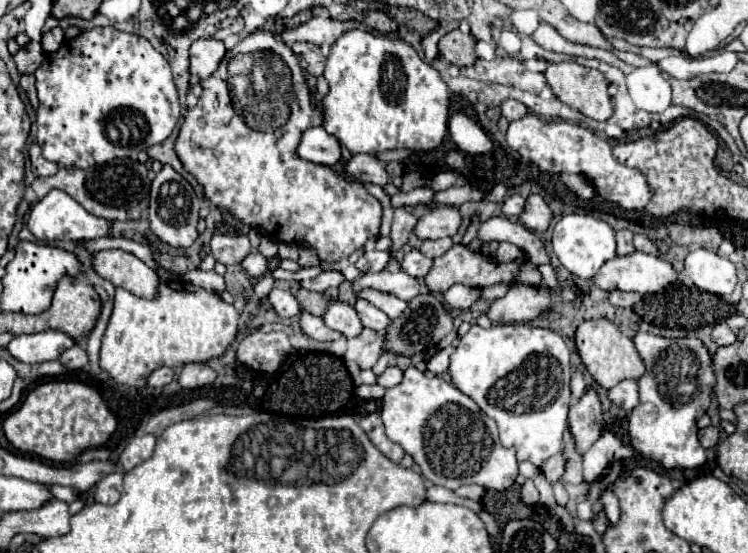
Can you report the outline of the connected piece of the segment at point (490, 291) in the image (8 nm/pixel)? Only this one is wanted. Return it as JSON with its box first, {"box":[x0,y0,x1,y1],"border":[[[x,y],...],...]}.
{"box":[480,284,510,300],"border":[[[494,284],[494,286],[486,286],[480,290],[480,298],[482,300],[496,300],[496,298],[502,298],[506,292],[508,292],[510,284]]]}

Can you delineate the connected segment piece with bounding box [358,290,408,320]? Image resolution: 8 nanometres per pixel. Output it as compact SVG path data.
M362 290L358 296L364 298L364 300L368 300L368 302L372 302L372 304L374 304L376 308L380 308L390 320L398 318L398 316L406 310L406 306L408 306L404 300L400 300L400 298L392 296L392 294L378 292L378 290Z

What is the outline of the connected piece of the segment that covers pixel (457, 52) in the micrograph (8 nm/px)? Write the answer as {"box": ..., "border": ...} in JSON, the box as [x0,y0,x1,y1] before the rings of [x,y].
{"box":[438,30,476,68],"border":[[[452,30],[440,38],[438,52],[450,64],[456,64],[462,68],[462,66],[472,66],[476,62],[474,46],[476,46],[476,40],[470,34],[462,34],[460,30]]]}

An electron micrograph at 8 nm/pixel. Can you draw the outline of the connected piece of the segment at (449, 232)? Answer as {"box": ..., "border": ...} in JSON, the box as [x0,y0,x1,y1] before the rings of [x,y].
{"box":[414,206,460,240],"border":[[[436,206],[434,210],[422,214],[414,226],[414,234],[420,240],[454,236],[460,228],[460,214],[452,206]]]}

